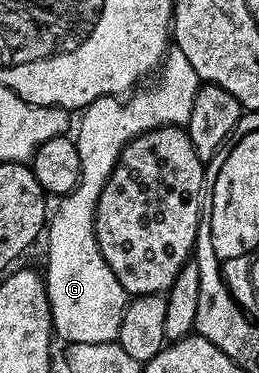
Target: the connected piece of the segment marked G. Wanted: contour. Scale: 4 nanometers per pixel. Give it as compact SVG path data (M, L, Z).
M173 46L167 47L157 76L158 81L151 88L143 87L125 98L101 96L81 109L78 136L73 137L80 154L80 178L73 190L55 203L58 204L55 208L53 205L44 232L44 279L50 320L54 323L53 335L66 340L67 345L118 339L120 318L124 318L128 293L124 286L120 286L116 274L112 274L108 262L104 262L104 254L100 254L100 246L96 242L94 219L100 190L104 190L126 144L153 128L186 125L200 87L196 70L192 70L188 57Z

